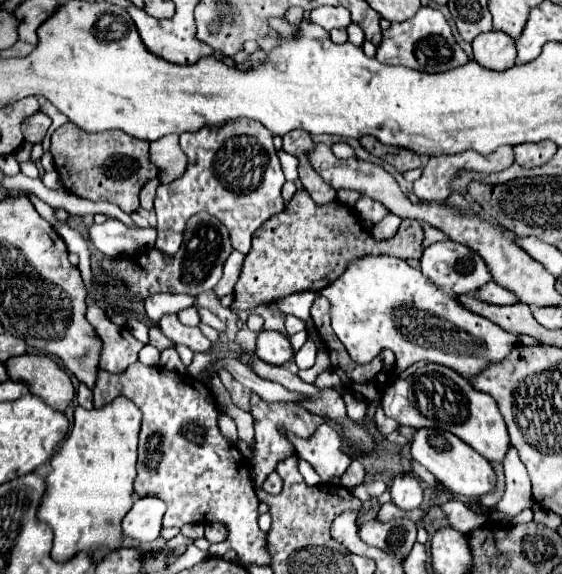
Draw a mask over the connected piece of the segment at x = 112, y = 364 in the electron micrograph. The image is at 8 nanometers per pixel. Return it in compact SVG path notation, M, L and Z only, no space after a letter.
M98 305L88 307L86 319L102 339L100 369L106 369L110 373L122 373L128 365L138 361L138 353L144 343L140 343L126 327L114 325Z

